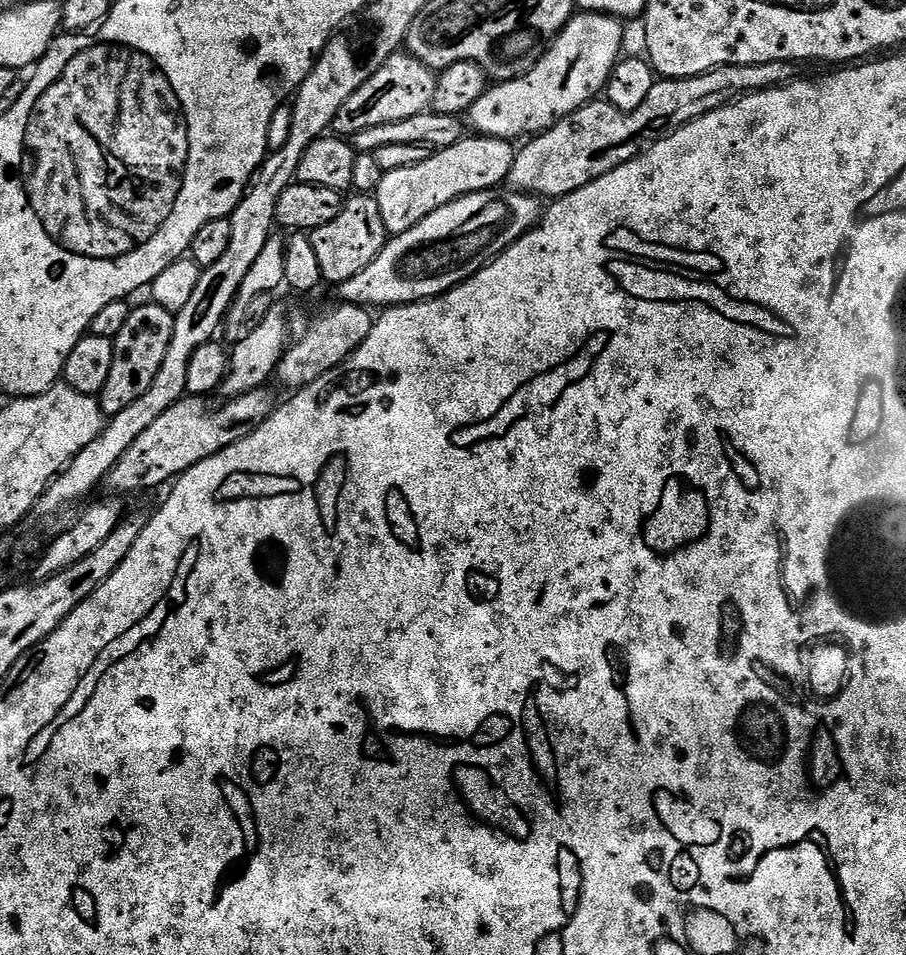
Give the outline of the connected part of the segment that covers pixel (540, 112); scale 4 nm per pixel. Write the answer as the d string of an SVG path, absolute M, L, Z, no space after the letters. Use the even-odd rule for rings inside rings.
M584 12L583 14L573 15L572 19L569 20L568 25L560 31L560 35L556 37L554 46L549 47L548 51L540 57L540 63L538 67L531 68L525 76L519 76L517 80L505 80L497 83L495 86L489 87L487 92L482 94L482 98L478 98L478 102L474 102L474 106L469 108L466 113L466 119L473 124L477 129L475 130L479 135L482 136L495 136L497 140L507 140L509 142L515 141L515 136L524 136L523 138L531 138L541 132L545 132L548 128L553 128L562 117L568 116L573 113L574 110L580 109L582 105L591 103L592 100L597 99L607 87L609 74L612 72L613 67L618 63L621 57L622 51L620 52L624 44L624 28L619 19L615 16L606 16L598 12ZM572 82L578 84L588 84L589 90L572 90Z

